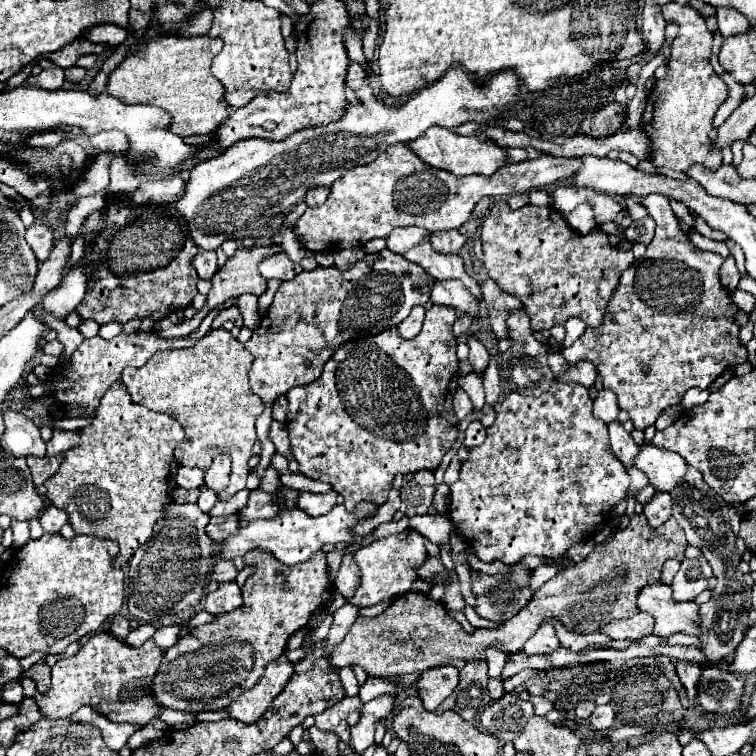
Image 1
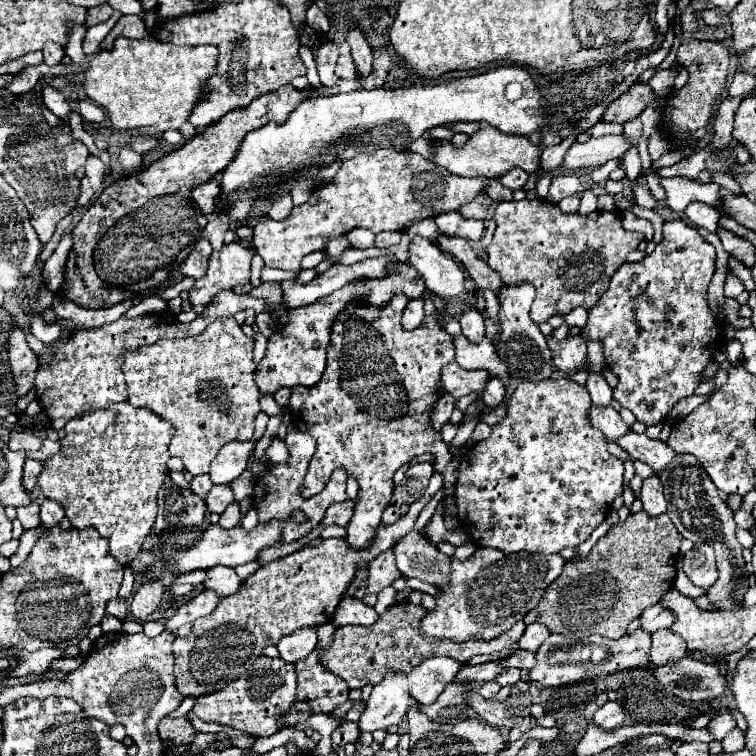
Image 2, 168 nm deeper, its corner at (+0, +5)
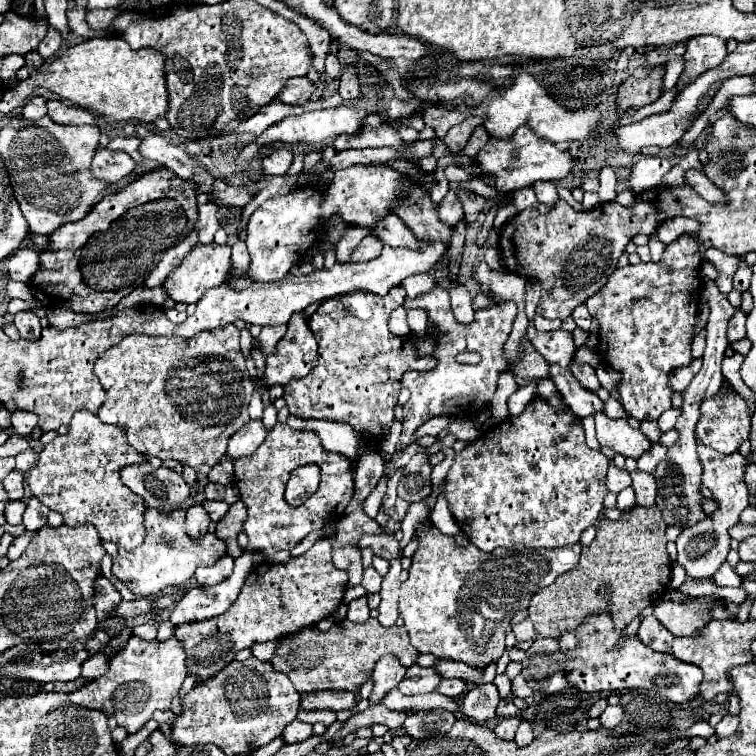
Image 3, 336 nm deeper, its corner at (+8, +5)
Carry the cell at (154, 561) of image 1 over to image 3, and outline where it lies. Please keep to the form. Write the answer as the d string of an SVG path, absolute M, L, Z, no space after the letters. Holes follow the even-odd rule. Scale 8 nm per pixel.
M127 466L121 470L121 480L145 500L147 508L161 512L169 512L179 504L185 504L191 496L191 488L185 484L183 476L165 466Z

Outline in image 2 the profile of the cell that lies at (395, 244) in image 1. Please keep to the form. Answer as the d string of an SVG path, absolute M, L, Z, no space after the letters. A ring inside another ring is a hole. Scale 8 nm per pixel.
M379 232L375 236L375 246L377 248L389 248L389 246L399 244L399 240L401 240L401 232Z

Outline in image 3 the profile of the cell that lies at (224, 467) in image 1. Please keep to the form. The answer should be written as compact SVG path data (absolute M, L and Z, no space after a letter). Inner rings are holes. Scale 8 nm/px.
M249 420L239 432L235 432L229 438L229 448L227 448L227 456L235 462L241 456L251 456L255 452L255 448L265 440L267 430L263 428L261 420Z

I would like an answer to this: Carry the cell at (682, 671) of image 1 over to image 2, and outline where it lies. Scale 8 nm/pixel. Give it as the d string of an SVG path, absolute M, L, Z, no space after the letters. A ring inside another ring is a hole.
M659 630L651 634L651 660L655 664L665 664L669 660L679 660L685 656L685 642L671 630ZM675 656L675 658L671 658Z

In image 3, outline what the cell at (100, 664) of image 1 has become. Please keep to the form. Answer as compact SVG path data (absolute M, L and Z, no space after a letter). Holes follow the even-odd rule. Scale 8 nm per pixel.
M131 636L125 648L117 650L115 656L109 656L109 670L87 682L75 692L69 692L69 700L83 708L101 710L107 716L115 716L117 724L127 730L127 734L137 734L145 722L151 720L155 710L169 710L171 700L179 694L185 674L185 652L173 636L169 640L141 640Z

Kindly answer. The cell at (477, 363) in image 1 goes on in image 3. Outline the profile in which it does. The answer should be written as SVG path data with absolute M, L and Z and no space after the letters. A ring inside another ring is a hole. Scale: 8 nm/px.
M455 286L451 290L451 310L455 314L455 320L461 324L471 324L475 310L471 304L471 296L463 286Z

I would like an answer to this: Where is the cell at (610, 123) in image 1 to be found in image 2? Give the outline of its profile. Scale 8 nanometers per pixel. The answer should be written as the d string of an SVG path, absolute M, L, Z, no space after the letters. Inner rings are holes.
M635 82L627 92L623 92L605 112L603 122L627 122L637 118L655 100L653 88L643 82Z

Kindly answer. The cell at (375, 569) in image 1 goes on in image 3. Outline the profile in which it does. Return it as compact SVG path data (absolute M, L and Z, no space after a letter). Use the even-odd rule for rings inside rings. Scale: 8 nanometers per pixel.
M371 566L371 568L367 568L367 570L365 570L361 586L363 586L369 594L377 594L377 592L381 590L381 580L383 580L383 578L379 576L379 572Z

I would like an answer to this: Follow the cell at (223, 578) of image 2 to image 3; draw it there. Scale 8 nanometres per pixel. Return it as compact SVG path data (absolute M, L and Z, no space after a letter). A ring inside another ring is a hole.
M225 554L225 556L221 556L213 566L197 568L197 572L195 572L197 586L209 588L209 586L221 584L221 580L225 580L225 576L229 576L231 570L233 570L233 558L231 558L229 554Z

